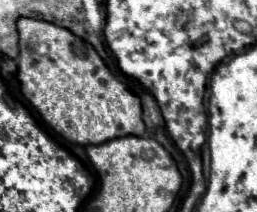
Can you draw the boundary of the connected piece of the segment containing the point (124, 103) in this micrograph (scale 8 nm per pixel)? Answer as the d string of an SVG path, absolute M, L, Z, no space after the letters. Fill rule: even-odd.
M20 18L18 20L18 32L20 32L20 56L18 56L18 82L24 98L40 112L42 120L54 128L62 138L66 138L72 144L88 146L88 144L102 144L112 138L120 136L142 136L146 126L142 122L142 108L140 98L134 96L102 62L102 58L96 54L96 50L84 42L82 38L74 36L70 30L60 28L56 24L50 24L46 20L36 18ZM46 44L48 54L40 56L36 54L36 46Z

